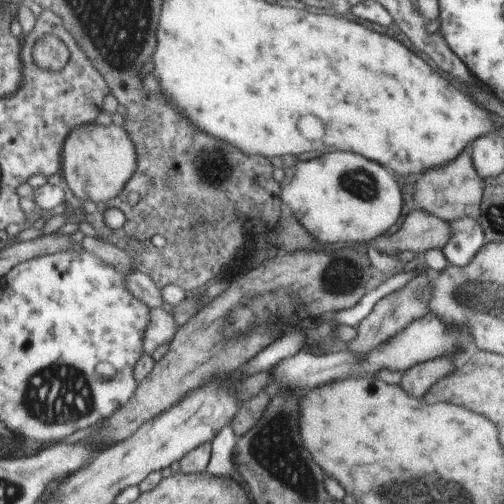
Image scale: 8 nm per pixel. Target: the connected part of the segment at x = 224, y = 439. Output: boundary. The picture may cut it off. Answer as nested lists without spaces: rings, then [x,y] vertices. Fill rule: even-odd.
[[[227,424],[211,442],[211,462],[207,472],[213,476],[235,476],[234,465],[230,459],[232,450],[236,445],[236,438],[232,433],[230,424]]]

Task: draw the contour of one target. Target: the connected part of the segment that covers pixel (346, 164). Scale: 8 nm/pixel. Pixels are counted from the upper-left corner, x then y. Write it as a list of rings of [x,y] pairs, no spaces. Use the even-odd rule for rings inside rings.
[[[333,152],[283,170],[281,202],[315,238],[330,247],[371,242],[399,218],[401,192],[387,168],[353,154]]]

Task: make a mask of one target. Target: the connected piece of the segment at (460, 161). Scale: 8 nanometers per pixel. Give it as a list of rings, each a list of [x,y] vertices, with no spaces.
[[[463,152],[461,156],[451,160],[451,164],[443,164],[441,168],[433,168],[420,174],[414,184],[413,204],[417,209],[447,222],[463,217],[473,218],[475,222],[478,222],[484,185],[471,164],[469,152]]]

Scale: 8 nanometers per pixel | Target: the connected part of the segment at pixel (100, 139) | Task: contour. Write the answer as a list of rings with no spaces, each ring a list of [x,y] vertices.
[[[91,122],[76,127],[63,148],[63,176],[74,196],[81,200],[99,201],[117,198],[129,184],[138,168],[138,149],[122,125],[103,126]]]

